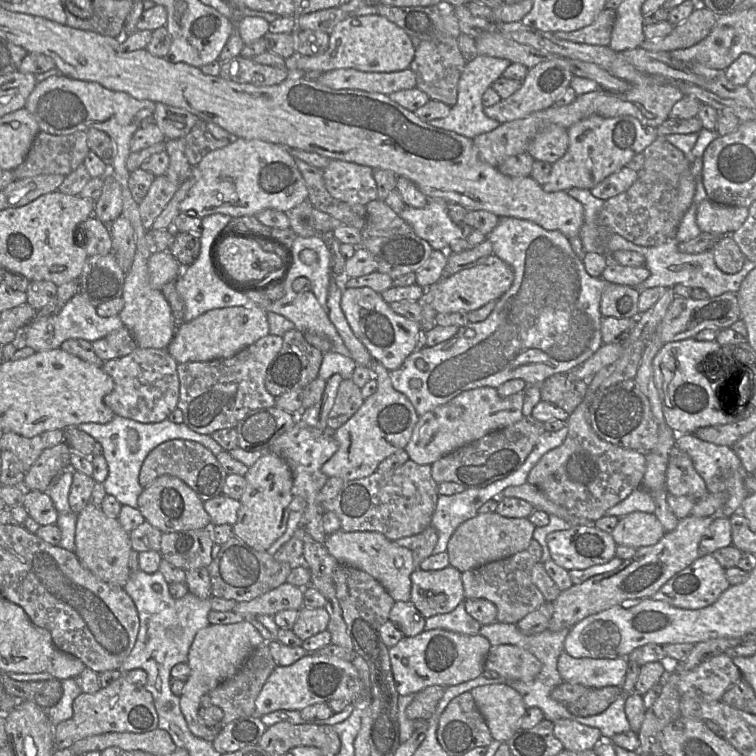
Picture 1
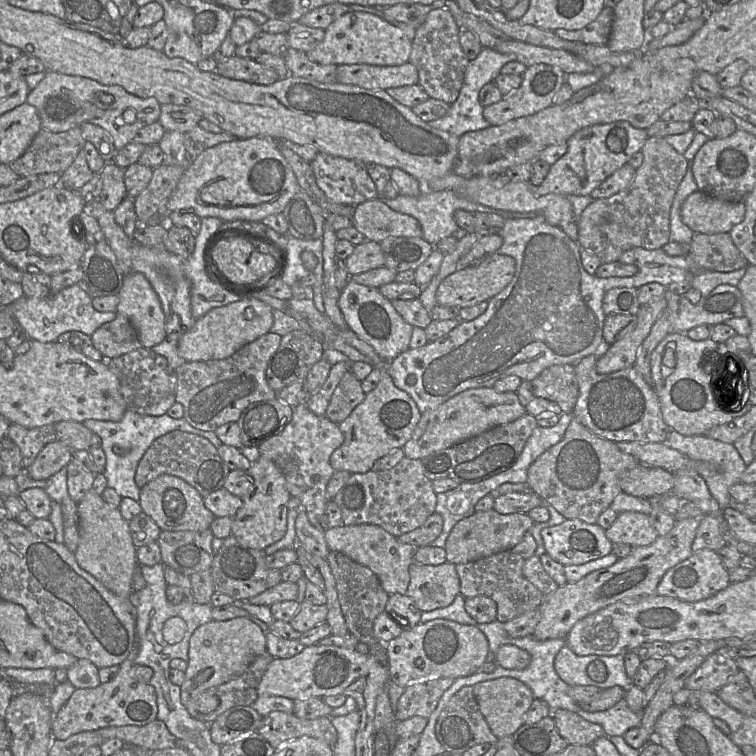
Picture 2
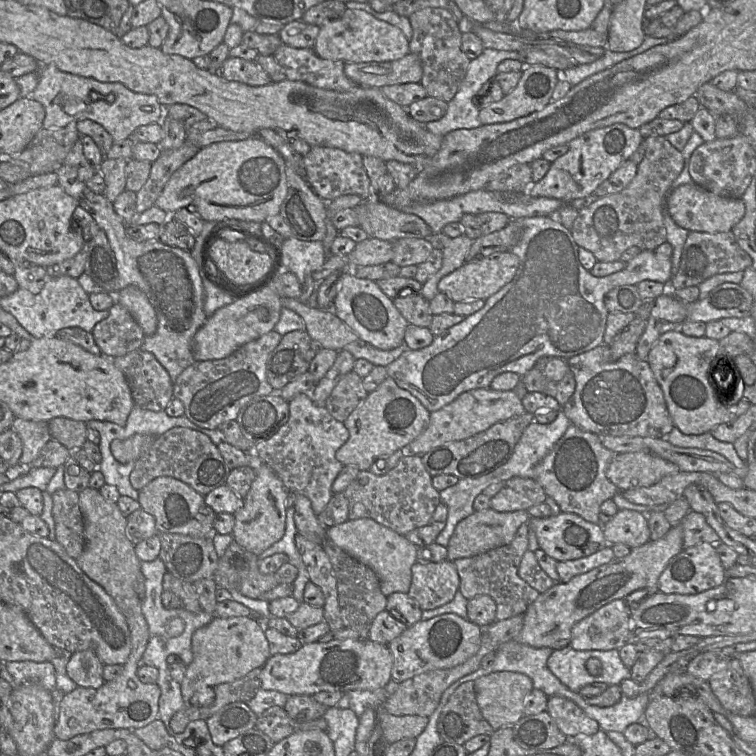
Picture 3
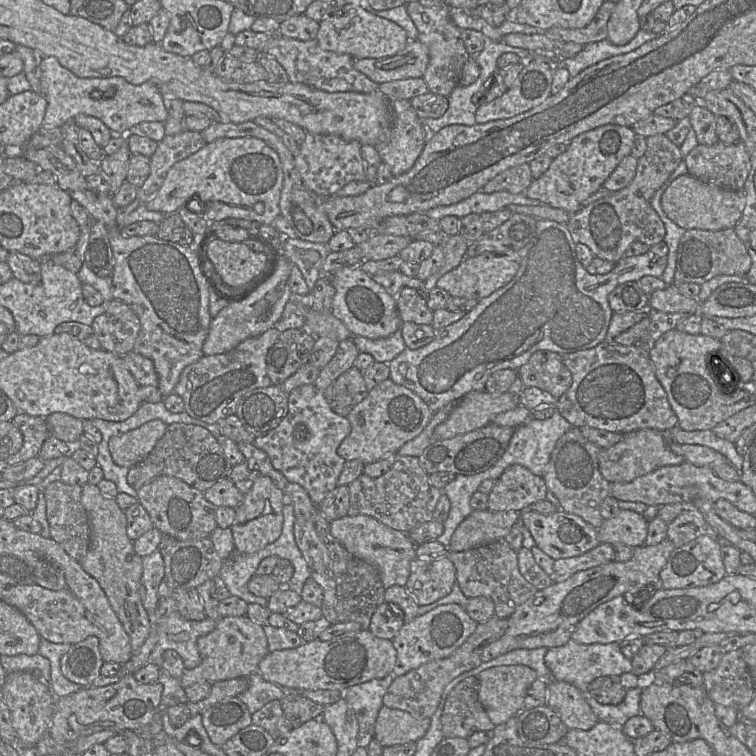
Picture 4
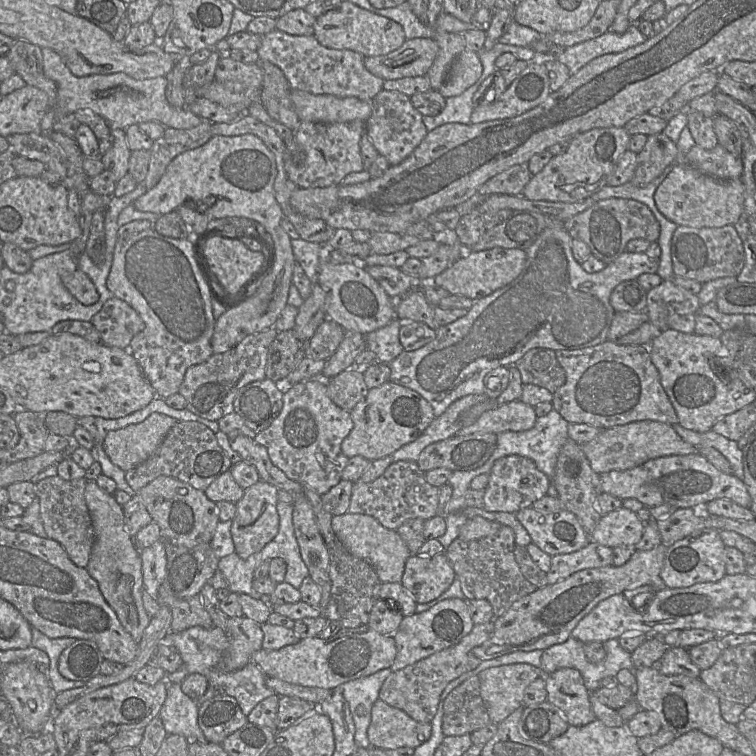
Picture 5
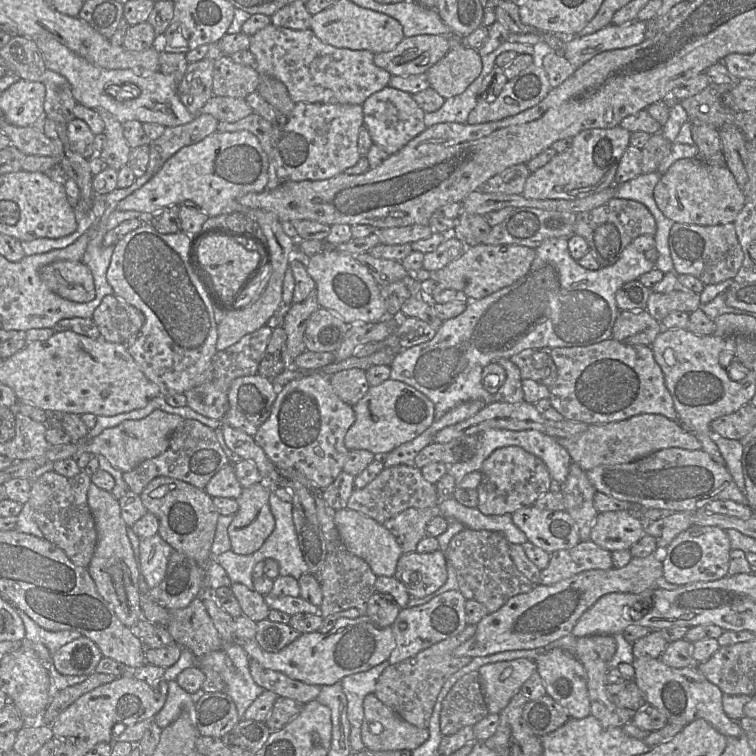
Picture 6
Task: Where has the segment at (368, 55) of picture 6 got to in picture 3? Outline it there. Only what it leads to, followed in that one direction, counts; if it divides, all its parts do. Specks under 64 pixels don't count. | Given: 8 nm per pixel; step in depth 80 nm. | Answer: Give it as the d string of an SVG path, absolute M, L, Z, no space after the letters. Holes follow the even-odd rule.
M282 43L273 56L284 68L288 80L338 92L358 86L345 75L345 62L320 58L313 48L294 48Z

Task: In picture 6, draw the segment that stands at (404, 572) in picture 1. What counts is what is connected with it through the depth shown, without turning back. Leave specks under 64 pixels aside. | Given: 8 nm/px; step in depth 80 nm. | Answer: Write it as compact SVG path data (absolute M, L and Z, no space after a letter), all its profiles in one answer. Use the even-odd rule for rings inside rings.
M349 508L336 511L335 524L347 550L363 559L377 577L395 575L397 562L403 552L395 536L384 525Z

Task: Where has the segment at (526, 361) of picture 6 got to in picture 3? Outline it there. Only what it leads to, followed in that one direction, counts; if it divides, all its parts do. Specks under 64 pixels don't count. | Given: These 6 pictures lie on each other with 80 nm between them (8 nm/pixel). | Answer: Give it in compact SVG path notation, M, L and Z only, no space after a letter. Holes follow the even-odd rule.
M545 356L521 376L528 392L540 392L553 397L564 406L575 391L574 375L567 363L559 357Z

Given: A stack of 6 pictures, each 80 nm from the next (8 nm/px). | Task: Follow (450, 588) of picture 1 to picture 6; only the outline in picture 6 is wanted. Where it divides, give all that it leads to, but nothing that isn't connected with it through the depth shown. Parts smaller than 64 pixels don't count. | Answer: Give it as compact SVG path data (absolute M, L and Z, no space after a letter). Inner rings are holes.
M441 550L430 553L418 553L416 551L402 554L397 562L394 577L406 588L411 597L422 598L432 594L447 581L447 559Z

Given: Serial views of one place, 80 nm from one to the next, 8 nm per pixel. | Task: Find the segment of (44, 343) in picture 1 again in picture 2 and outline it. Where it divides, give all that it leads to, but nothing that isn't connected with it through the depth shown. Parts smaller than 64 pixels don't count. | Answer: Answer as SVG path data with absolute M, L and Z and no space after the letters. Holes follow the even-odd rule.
M83 279L56 294L50 293L45 298L24 295L2 309L12 314L19 329L22 329L28 338L44 343L56 341L62 333L68 331L80 331L92 336L97 328L114 320L117 315L116 312L98 312L94 309L92 297L88 294L88 286Z

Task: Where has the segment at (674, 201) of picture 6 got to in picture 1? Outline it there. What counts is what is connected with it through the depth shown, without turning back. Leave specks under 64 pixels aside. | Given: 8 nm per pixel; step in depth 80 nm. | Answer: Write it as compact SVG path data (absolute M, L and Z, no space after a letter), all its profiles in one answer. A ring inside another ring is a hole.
M705 199L698 205L696 222L702 232L731 235L745 222L748 212L747 207L722 205Z

